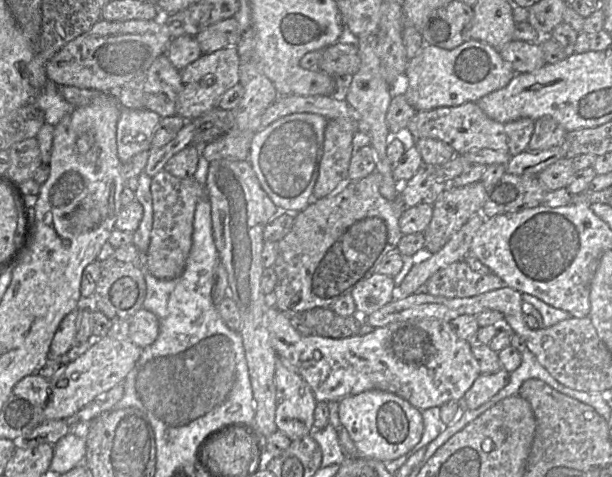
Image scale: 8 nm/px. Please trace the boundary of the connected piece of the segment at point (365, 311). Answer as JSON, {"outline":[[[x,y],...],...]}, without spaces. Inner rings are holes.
{"outline":[[[375,272],[350,293],[356,306],[356,314],[366,317],[382,308],[394,299],[394,288],[392,277]]]}

